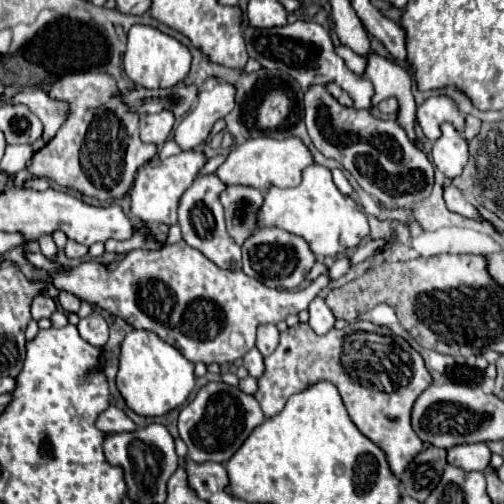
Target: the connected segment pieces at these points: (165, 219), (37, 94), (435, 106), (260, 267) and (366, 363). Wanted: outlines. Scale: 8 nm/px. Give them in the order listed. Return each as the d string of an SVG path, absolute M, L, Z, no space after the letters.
M190 150L190 152L180 152L178 156L170 156L166 160L152 158L144 168L138 170L136 180L130 190L130 200L132 200L132 216L146 222L146 224L168 224L170 226L170 238L166 238L166 244L174 244L182 240L178 220L176 220L176 210L178 210L178 200L182 192L194 182L196 174L204 166L206 158L202 152Z
M24 88L8 102L26 104L42 120L42 124L44 124L42 140L44 142L50 142L54 138L54 134L58 132L58 128L62 126L62 122L68 116L68 106L64 102L48 98L48 92L44 92L42 88Z
M446 94L428 98L424 104L418 106L416 116L424 130L424 136L432 142L440 138L440 126L444 122L450 122L460 134L464 132L464 118L460 116L458 104L456 104L456 100L452 100Z
M262 228L256 234L252 234L244 244L242 244L242 270L248 276L256 276L262 284L270 288L286 288L294 290L300 286L300 282L306 278L310 268L314 266L316 258L308 244L280 228Z
M364 322L364 332L356 332L356 330L342 332L332 328L324 336L318 336L316 332L312 332L308 324L296 324L280 334L278 348L270 356L266 356L264 362L266 362L266 372L262 378L258 378L258 392L254 396L260 402L266 418L280 414L282 408L286 406L286 400L292 394L306 390L310 384L316 384L318 380L328 380L338 388L348 408L348 414L352 422L358 426L358 430L386 454L388 466L392 468L392 474L396 478L400 478L408 462L422 450L422 440L416 436L416 432L410 426L410 410L414 400L432 384L432 376L426 370L422 356L404 338L396 336L388 328L376 326L372 322Z

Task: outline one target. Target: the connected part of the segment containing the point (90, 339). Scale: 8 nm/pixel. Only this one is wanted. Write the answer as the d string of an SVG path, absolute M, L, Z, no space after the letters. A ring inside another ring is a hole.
M92 310L90 316L86 316L86 318L82 318L78 322L78 332L88 344L102 348L108 342L110 326L108 326L108 322L102 318L102 314L98 310Z

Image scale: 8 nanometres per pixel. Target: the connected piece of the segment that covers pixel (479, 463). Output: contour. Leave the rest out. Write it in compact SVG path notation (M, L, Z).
M458 444L456 448L448 450L446 460L448 464L462 468L466 472L472 472L472 470L482 472L488 466L490 456L492 452L486 444Z

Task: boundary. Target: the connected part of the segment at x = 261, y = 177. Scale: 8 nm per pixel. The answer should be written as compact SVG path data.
M258 136L252 140L246 140L244 144L238 144L230 150L224 164L216 170L216 176L226 184L242 184L252 186L258 190L266 190L268 186L278 188L292 188L298 186L302 180L302 170L306 166L314 164L310 150L302 144L300 138L284 138L276 140L270 136Z

